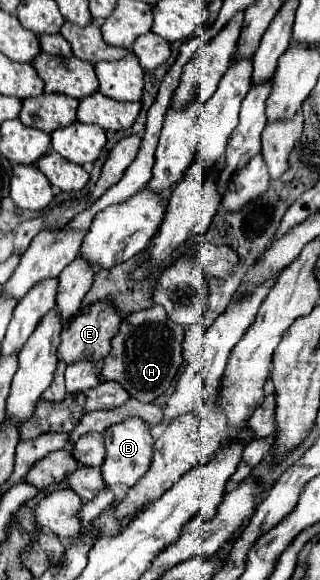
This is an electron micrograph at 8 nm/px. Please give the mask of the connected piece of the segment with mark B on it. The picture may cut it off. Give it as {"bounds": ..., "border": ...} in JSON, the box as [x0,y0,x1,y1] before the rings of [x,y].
{"bounds":[100,418,154,486],"border":[[[128,418],[120,424],[108,426],[104,432],[104,446],[106,446],[106,458],[104,464],[100,466],[102,470],[102,478],[108,486],[134,486],[140,480],[140,474],[144,474],[144,470],[148,470],[148,462],[152,460],[152,446],[154,446],[154,438],[150,432],[150,426],[140,420],[140,418]]]}

